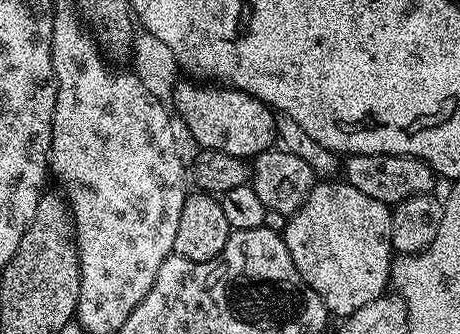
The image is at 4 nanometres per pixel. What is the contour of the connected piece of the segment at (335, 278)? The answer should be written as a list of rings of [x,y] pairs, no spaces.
[[[345,180],[319,181],[300,209],[285,219],[286,230],[283,229],[281,235],[292,256],[292,264],[296,264],[296,272],[300,272],[300,276],[312,287],[316,296],[320,296],[331,315],[351,314],[356,312],[356,308],[364,308],[364,304],[372,304],[372,300],[387,293],[388,283],[391,281],[393,244],[390,213],[391,207],[387,203],[372,200],[372,196],[364,196],[364,192],[352,188]]]

